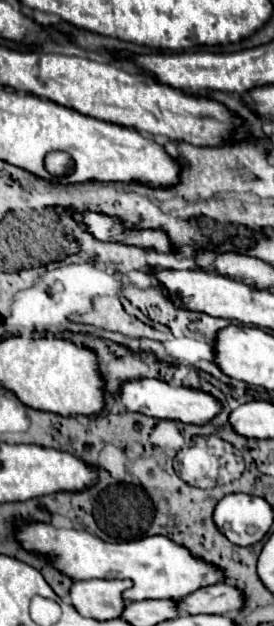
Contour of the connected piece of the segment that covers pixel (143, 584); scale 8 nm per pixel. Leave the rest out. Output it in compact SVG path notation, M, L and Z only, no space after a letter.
M42 522L20 526L16 536L26 550L54 556L56 568L62 574L70 576L72 580L130 578L134 586L126 590L126 600L148 600L148 598L182 600L204 586L212 586L216 582L226 580L226 574L220 566L200 556L194 556L186 546L176 544L166 536L148 536L142 540L108 544L92 536L84 528L54 528L52 524Z

